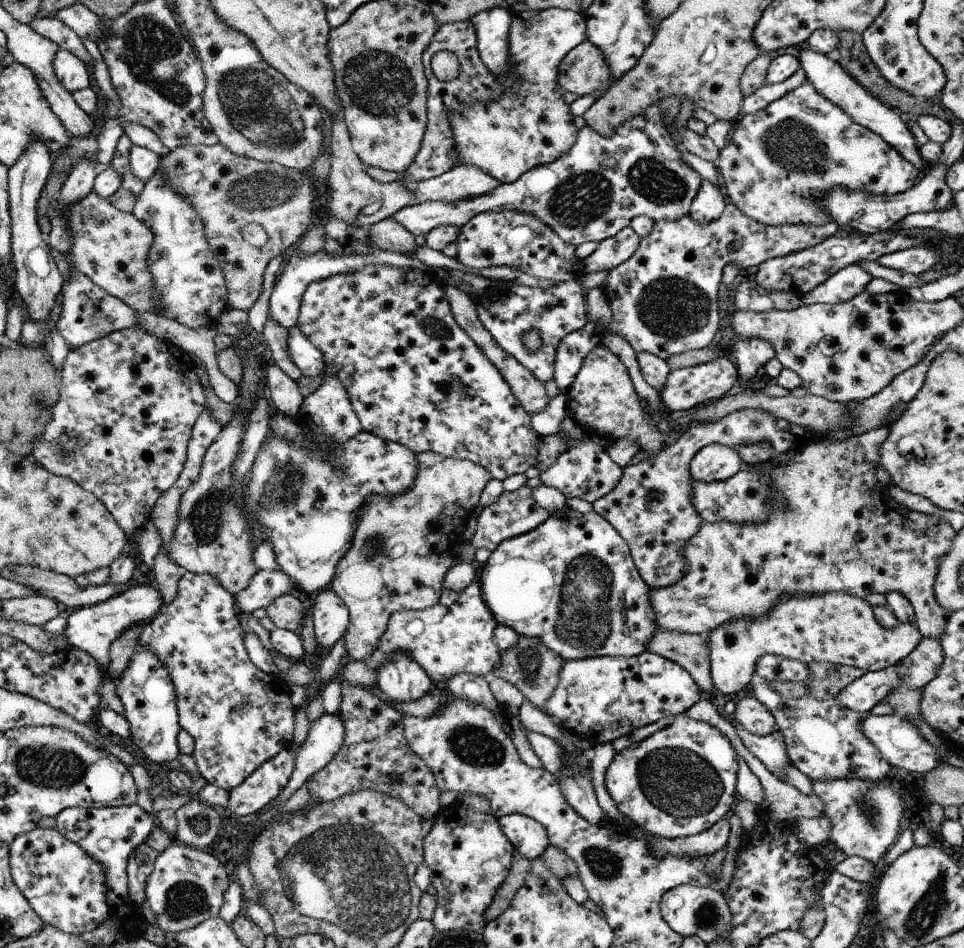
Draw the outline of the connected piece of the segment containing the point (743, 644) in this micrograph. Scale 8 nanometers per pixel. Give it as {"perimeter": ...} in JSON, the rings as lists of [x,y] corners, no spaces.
{"perimeter":[[[844,592],[782,596],[782,600],[778,600],[766,616],[760,616],[760,620],[740,618],[736,622],[722,624],[706,635],[712,682],[720,701],[749,686],[758,658],[762,655],[780,655],[804,664],[848,665],[867,673],[899,663],[922,640],[916,624],[900,623],[898,628],[888,630],[876,620],[872,606],[865,598],[854,598]]]}

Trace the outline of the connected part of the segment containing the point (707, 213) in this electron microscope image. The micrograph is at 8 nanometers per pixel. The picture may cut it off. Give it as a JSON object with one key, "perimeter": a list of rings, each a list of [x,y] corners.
{"perimeter":[[[701,179],[700,190],[691,202],[690,218],[698,224],[714,222],[722,216],[727,203],[728,200],[721,185],[716,186],[710,180]]]}

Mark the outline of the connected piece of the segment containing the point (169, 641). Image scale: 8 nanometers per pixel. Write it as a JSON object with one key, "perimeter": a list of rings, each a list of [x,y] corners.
{"perimeter":[[[183,571],[172,602],[152,622],[143,626],[135,652],[140,650],[154,652],[169,669],[177,689],[181,730],[187,730],[196,741],[196,750],[191,755],[208,785],[232,791],[240,787],[261,764],[291,746],[296,710],[291,703],[290,686],[277,674],[258,670],[253,663],[246,648],[245,634],[236,618],[234,596],[217,576]]]}

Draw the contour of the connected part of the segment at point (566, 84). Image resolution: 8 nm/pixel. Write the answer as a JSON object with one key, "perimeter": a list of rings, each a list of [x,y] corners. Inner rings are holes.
{"perimeter":[[[588,41],[568,52],[558,67],[558,86],[576,96],[592,92],[598,100],[614,82],[602,50]]]}

